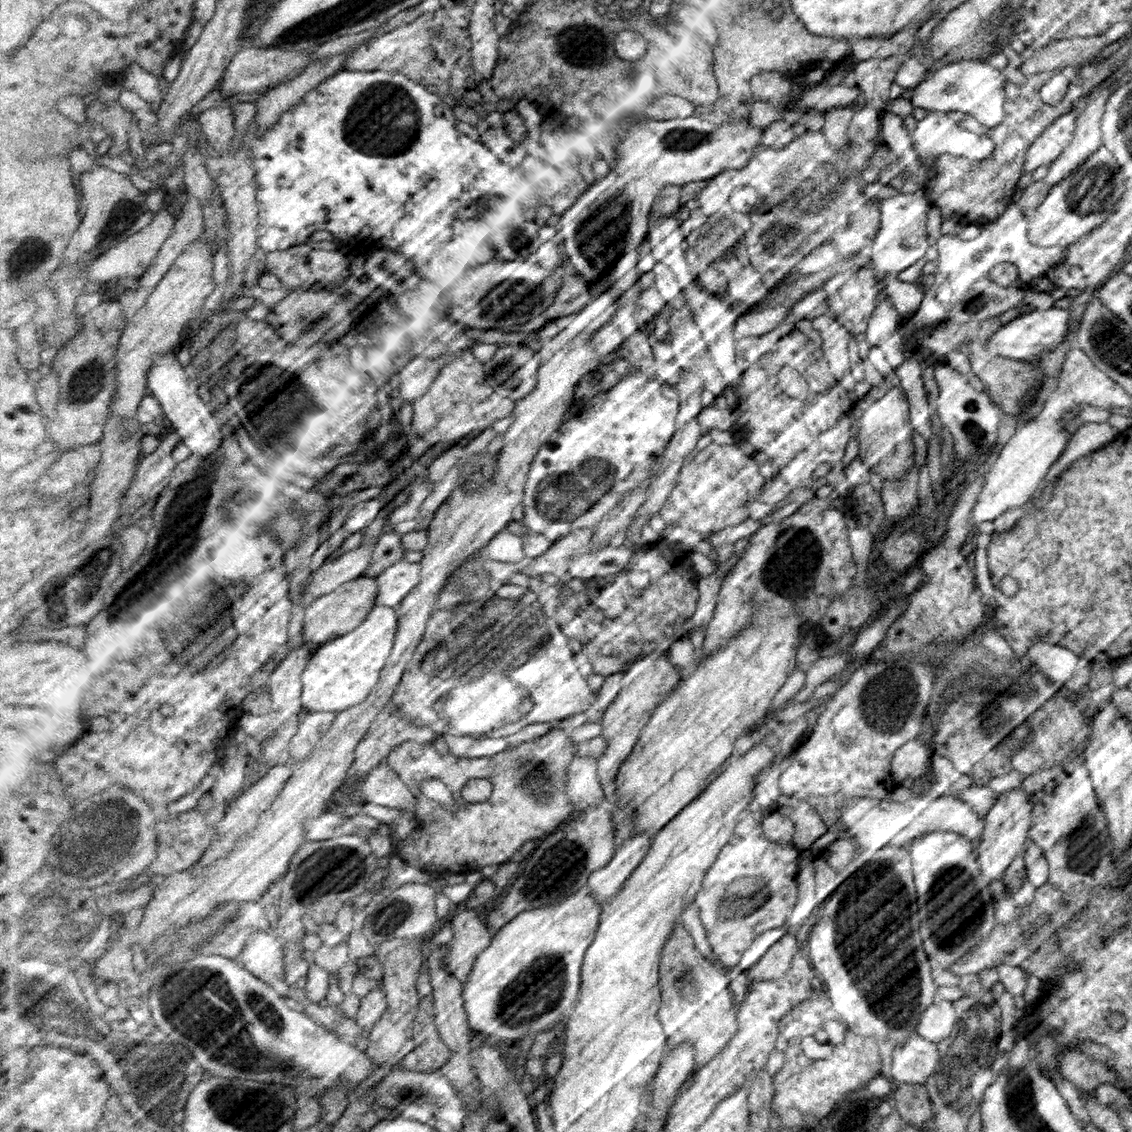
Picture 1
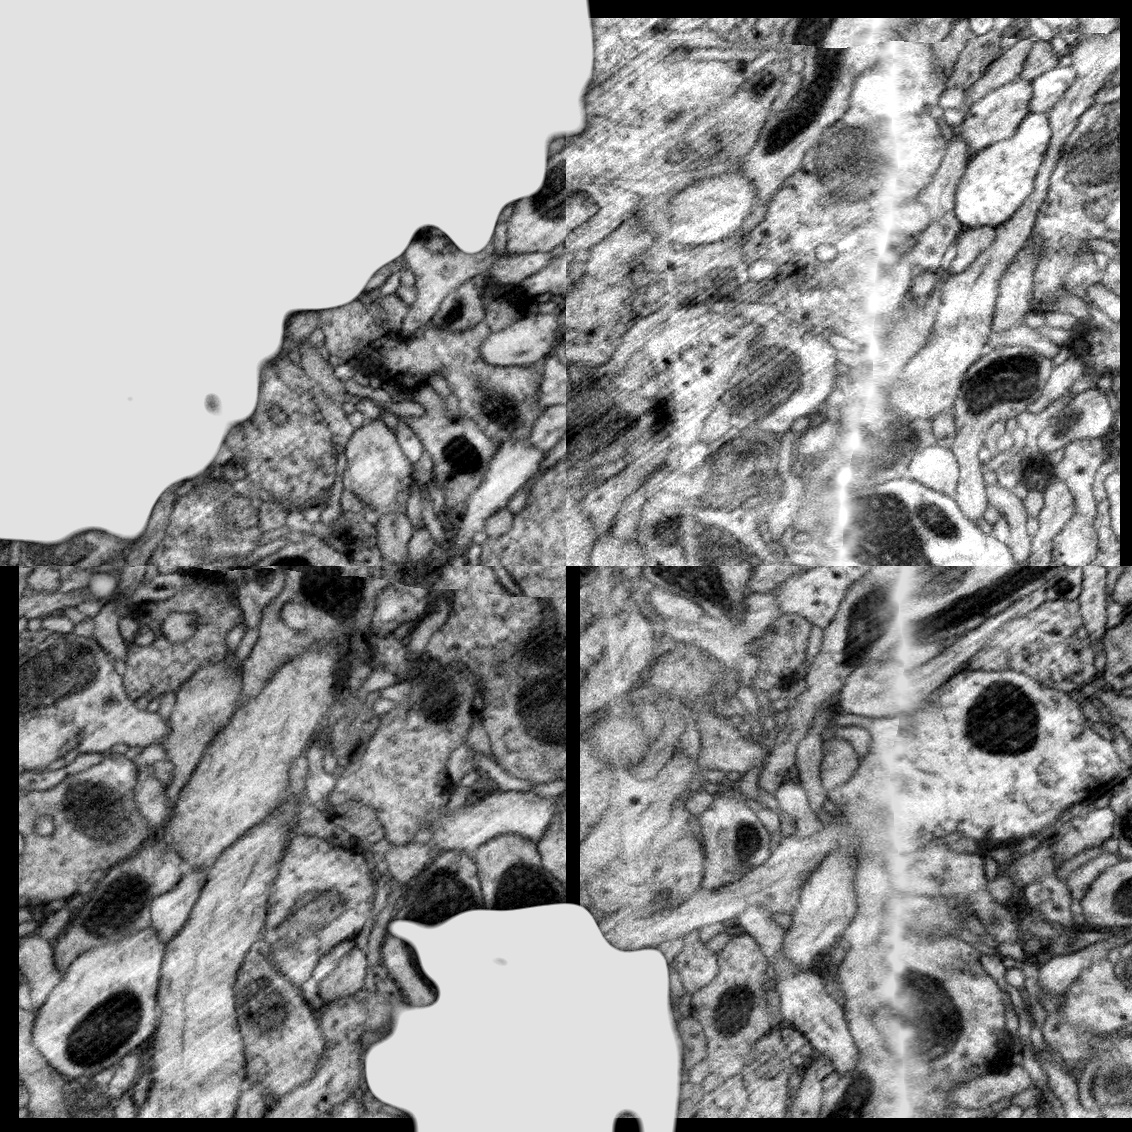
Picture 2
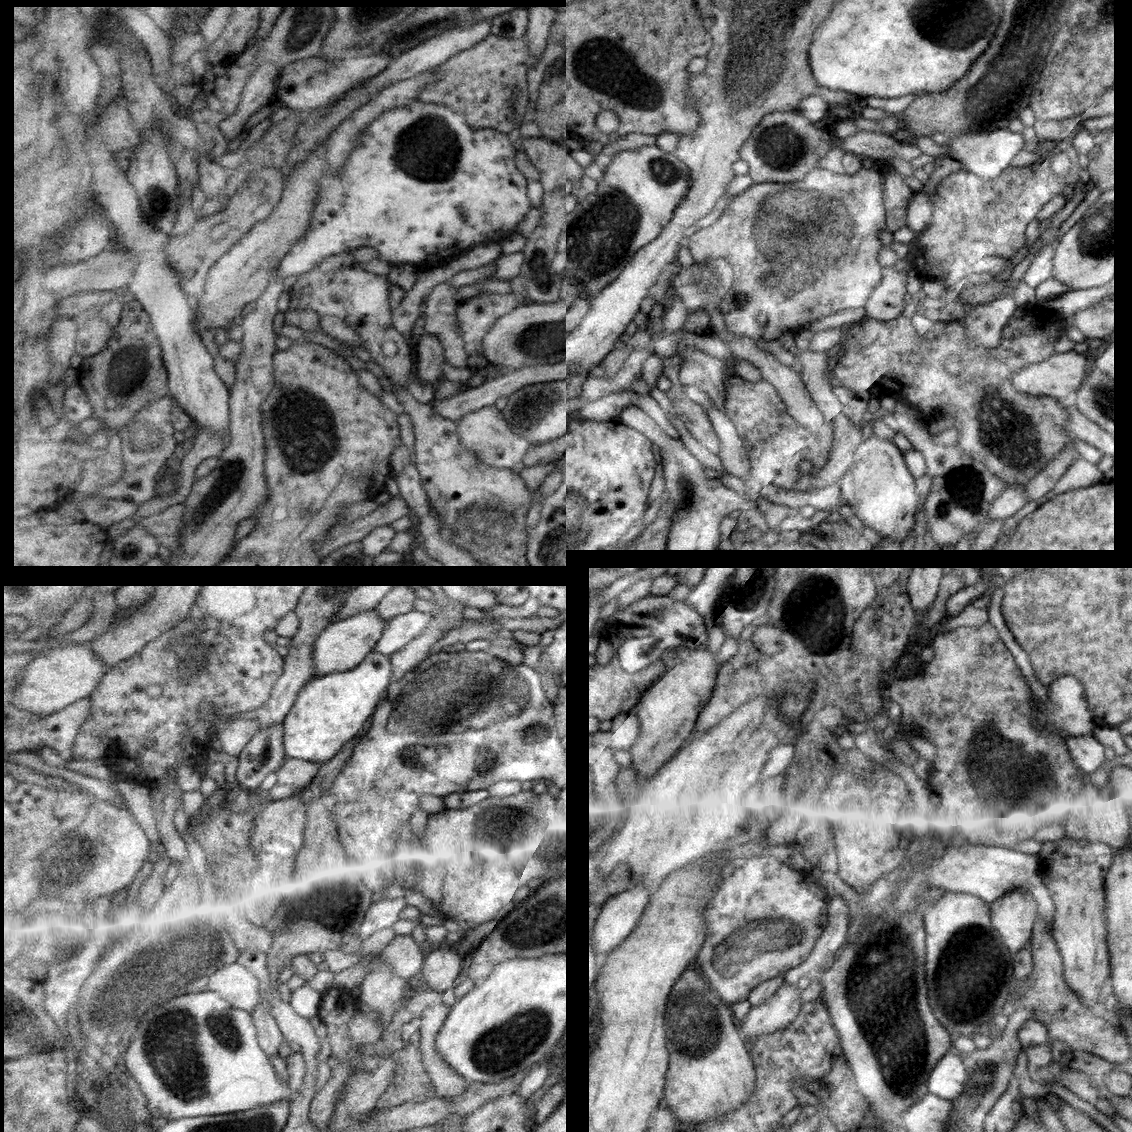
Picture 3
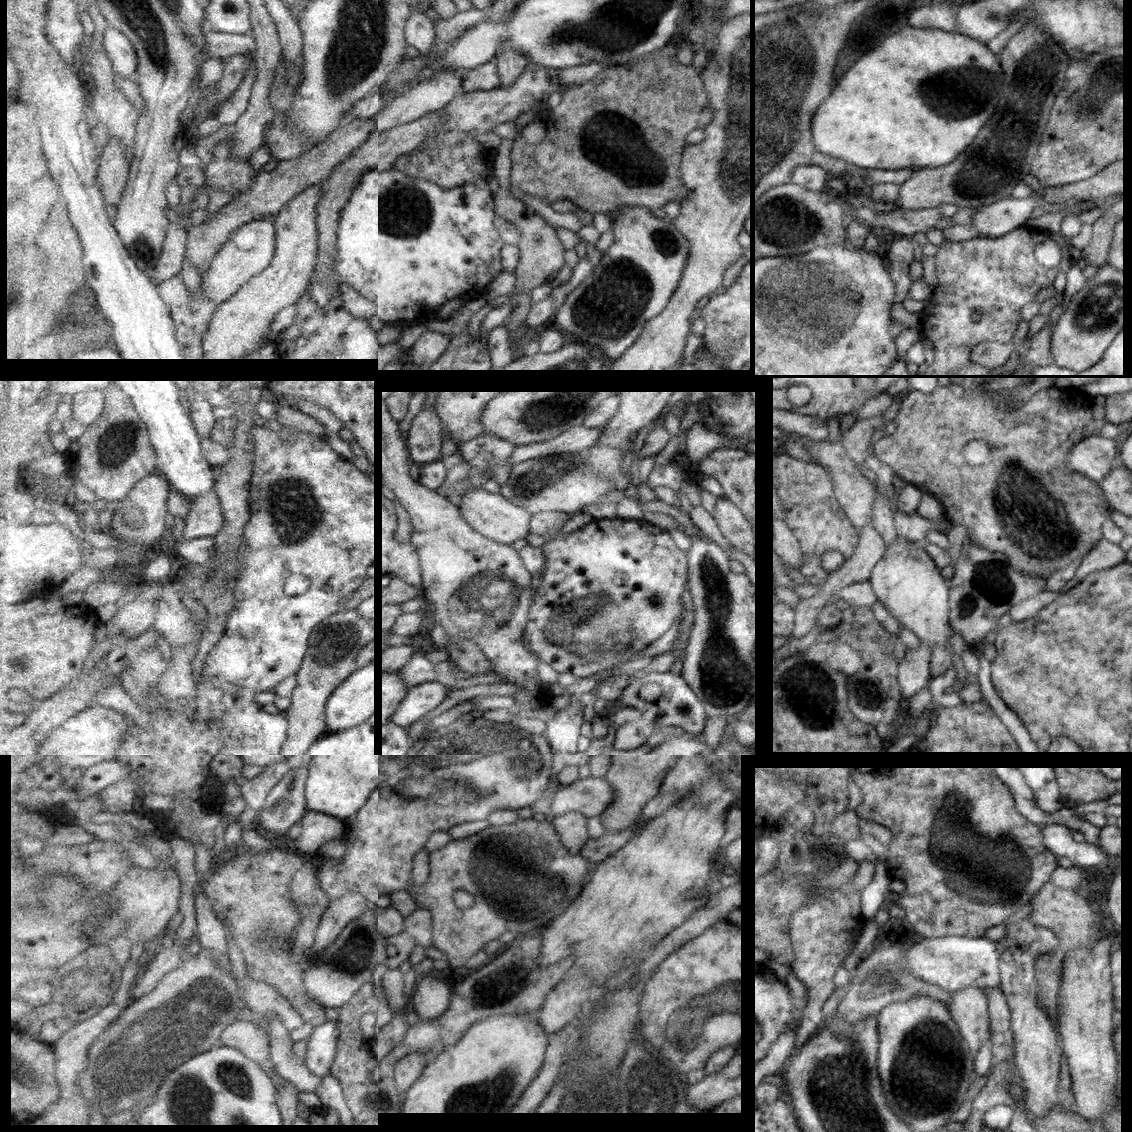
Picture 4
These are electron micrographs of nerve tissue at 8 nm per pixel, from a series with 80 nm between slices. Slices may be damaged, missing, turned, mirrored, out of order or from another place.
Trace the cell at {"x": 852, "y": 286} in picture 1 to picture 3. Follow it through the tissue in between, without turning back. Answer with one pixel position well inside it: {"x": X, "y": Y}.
{"x": 929, "y": 364}

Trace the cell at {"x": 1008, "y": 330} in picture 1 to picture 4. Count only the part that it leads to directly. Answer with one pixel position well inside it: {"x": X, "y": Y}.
{"x": 1095, "y": 457}

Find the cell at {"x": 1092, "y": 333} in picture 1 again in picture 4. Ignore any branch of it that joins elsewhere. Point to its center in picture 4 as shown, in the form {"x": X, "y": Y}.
{"x": 1126, "y": 494}

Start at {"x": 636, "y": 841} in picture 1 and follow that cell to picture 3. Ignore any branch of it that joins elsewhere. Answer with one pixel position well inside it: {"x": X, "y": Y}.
{"x": 620, "y": 916}

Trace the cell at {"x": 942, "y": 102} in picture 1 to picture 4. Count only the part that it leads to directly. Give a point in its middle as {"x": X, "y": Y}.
{"x": 1007, "y": 214}

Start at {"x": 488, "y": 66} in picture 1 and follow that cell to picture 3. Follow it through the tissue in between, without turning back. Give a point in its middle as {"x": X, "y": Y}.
{"x": 542, "y": 17}

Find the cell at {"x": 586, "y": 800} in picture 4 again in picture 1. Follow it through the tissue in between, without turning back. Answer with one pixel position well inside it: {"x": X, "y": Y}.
{"x": 488, "y": 668}

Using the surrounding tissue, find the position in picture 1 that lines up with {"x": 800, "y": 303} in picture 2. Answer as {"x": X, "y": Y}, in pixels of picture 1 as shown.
{"x": 140, "y": 759}

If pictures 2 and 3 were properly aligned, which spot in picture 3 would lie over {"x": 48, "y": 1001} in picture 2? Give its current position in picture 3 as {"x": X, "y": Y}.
{"x": 464, "y": 1000}

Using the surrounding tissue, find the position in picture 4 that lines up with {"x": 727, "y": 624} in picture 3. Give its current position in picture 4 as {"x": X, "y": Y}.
{"x": 706, "y": 721}

